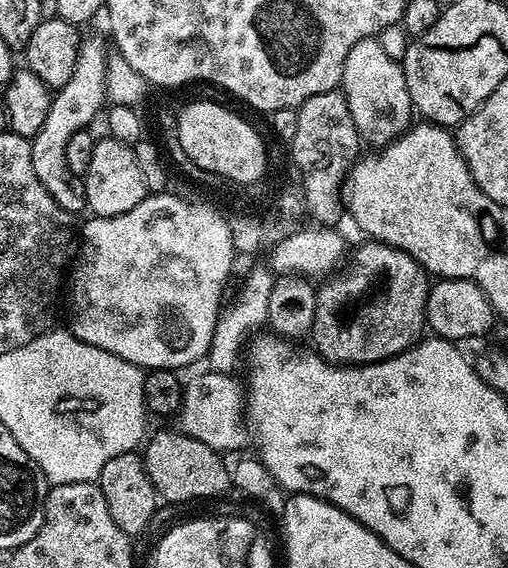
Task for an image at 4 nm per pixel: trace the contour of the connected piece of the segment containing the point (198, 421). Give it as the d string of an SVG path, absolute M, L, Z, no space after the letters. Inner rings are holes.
M202 371L190 382L189 380L183 386L183 402L177 414L177 429L185 436L191 436L193 439L200 440L206 446L216 450L219 454L226 454L226 449L243 449L249 445L249 430L245 420L245 389L242 384L239 385L236 379L229 373L212 373Z

